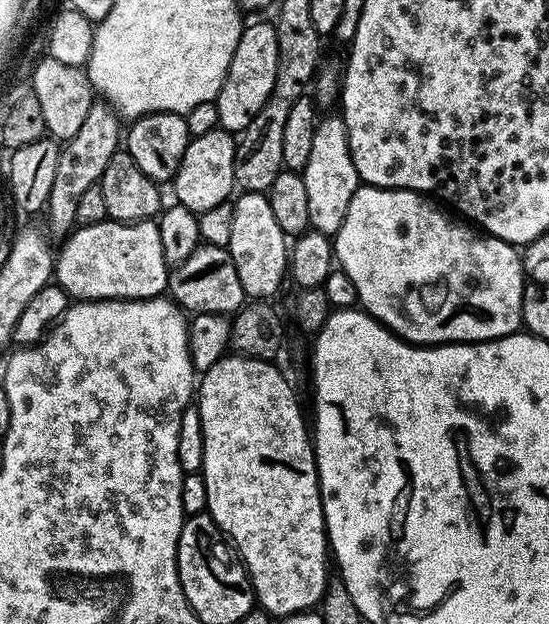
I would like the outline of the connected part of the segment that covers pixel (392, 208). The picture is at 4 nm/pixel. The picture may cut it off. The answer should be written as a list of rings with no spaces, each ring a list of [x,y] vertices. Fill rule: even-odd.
[[[359,185],[358,191],[352,196],[352,204],[348,204],[348,216],[344,216],[344,224],[340,224],[337,234],[333,235],[332,245],[337,265],[355,285],[361,309],[371,314],[392,333],[415,346],[440,346],[452,342],[491,342],[493,338],[515,333],[522,326],[524,271],[519,251],[504,240],[483,236],[477,229],[461,221],[453,222],[440,207],[433,206],[430,202],[433,201],[427,195],[419,194],[417,190],[389,190],[379,186]]]

